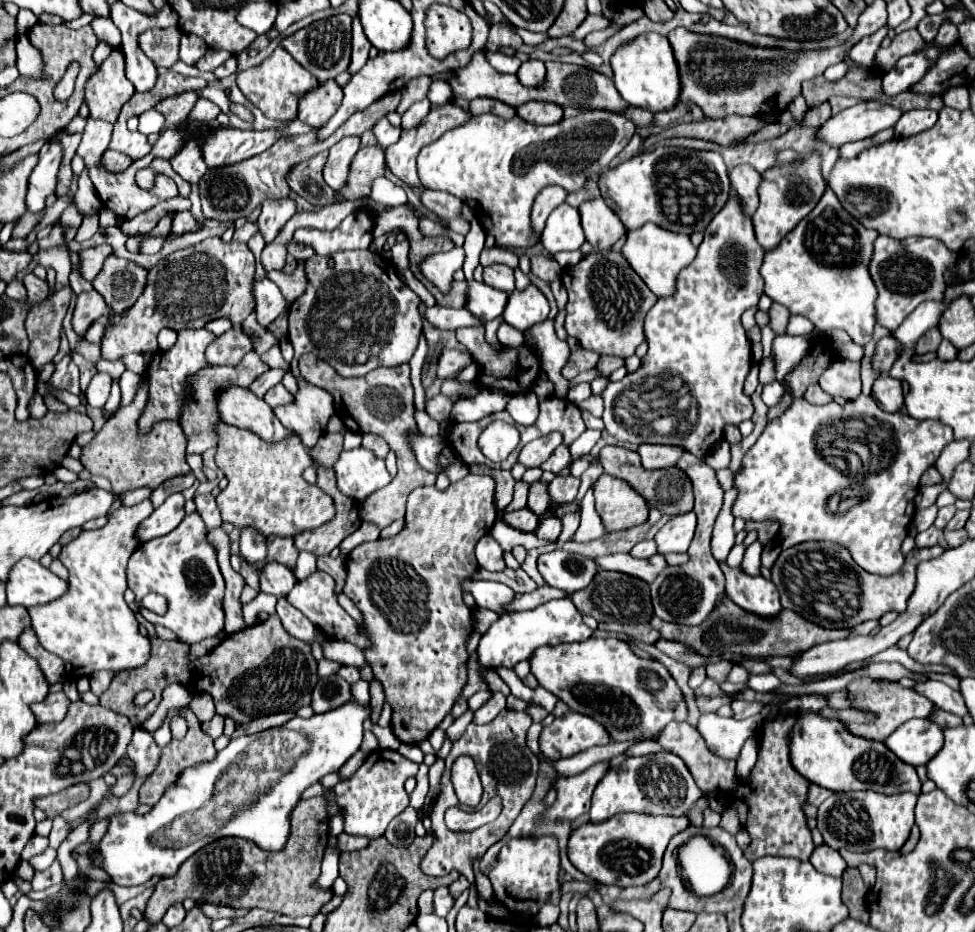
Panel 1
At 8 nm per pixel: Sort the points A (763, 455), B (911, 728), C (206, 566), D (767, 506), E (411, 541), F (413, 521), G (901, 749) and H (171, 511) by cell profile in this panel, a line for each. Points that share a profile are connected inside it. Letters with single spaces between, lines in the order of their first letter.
A D
B G
C
E F
H

